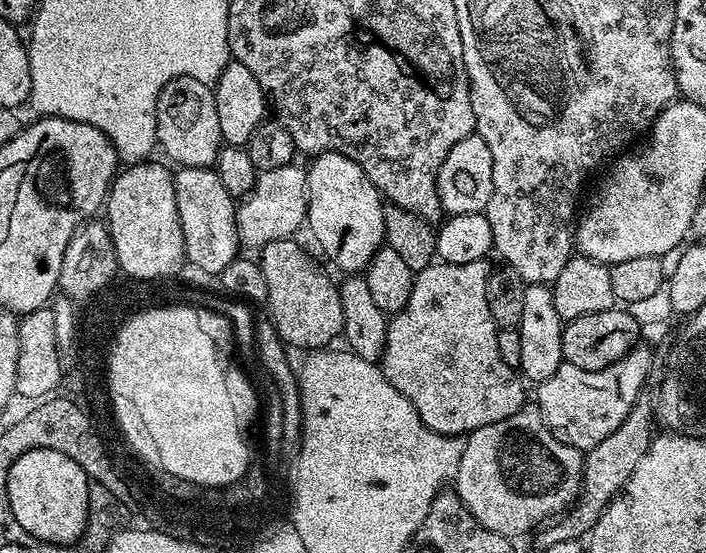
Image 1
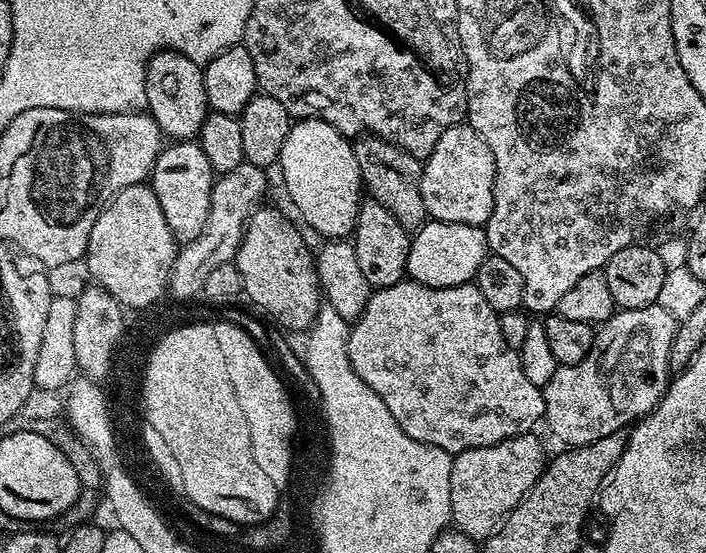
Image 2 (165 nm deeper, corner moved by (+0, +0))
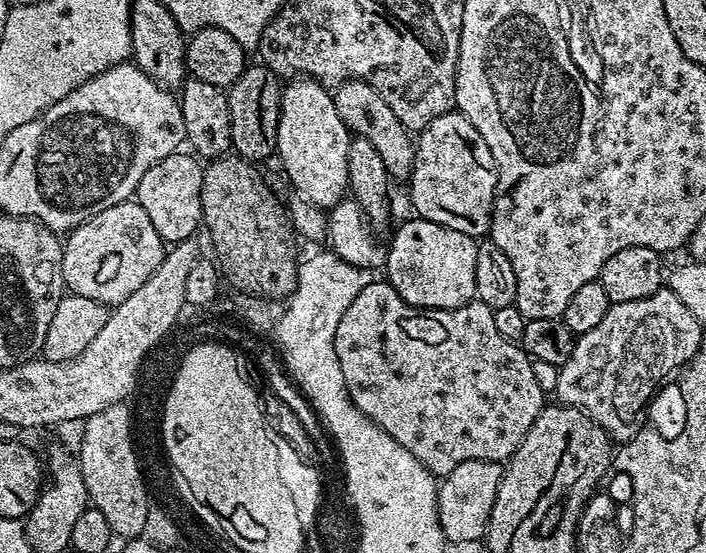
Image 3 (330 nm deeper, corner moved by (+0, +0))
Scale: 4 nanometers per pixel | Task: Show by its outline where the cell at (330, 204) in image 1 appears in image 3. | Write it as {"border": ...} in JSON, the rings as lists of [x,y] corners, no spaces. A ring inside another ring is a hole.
{"border":[[[296,78],[285,83],[280,98],[280,121],[276,152],[284,163],[288,180],[299,195],[311,204],[331,210],[345,199],[349,191],[347,152],[350,141],[348,127],[338,118],[332,92],[311,78]]]}

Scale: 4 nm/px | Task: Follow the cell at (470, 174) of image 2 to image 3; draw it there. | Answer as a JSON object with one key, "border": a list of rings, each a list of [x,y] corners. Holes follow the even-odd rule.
{"border":[[[453,110],[426,125],[414,145],[410,175],[413,213],[421,220],[438,222],[438,226],[462,230],[462,234],[487,237],[492,227],[492,207],[500,171],[496,169],[494,154],[490,154],[490,146],[486,146],[482,134],[470,126],[459,110]]]}

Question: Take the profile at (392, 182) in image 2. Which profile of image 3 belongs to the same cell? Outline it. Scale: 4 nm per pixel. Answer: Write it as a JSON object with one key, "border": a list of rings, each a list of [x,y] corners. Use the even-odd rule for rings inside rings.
{"border":[[[345,79],[343,84],[335,85],[332,101],[338,110],[338,118],[348,127],[349,133],[368,140],[378,151],[390,177],[407,179],[412,173],[415,145],[407,128],[398,122],[394,110],[382,99],[382,94],[374,90],[365,80]]]}

